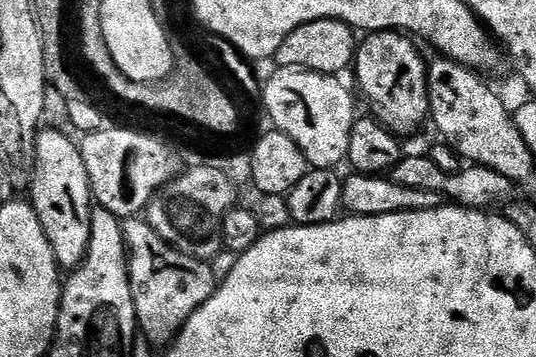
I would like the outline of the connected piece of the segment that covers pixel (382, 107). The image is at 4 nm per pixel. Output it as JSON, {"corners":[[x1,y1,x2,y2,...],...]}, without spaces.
{"corners":[[374,31,360,40,351,66,353,71,357,70,357,83,362,93,378,111,376,114,383,120,387,130,398,137,415,134,429,119,427,59,417,52,416,45,408,34]]}

